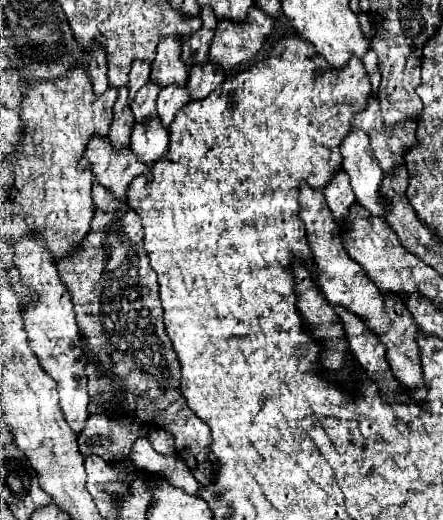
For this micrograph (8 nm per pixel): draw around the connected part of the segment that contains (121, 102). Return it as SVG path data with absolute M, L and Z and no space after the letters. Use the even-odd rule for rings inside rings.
M124 86L124 88L118 88L118 100L114 104L114 118L110 122L110 132L108 132L108 138L114 144L114 148L128 146L132 124L134 124L134 116L128 104L128 86Z

